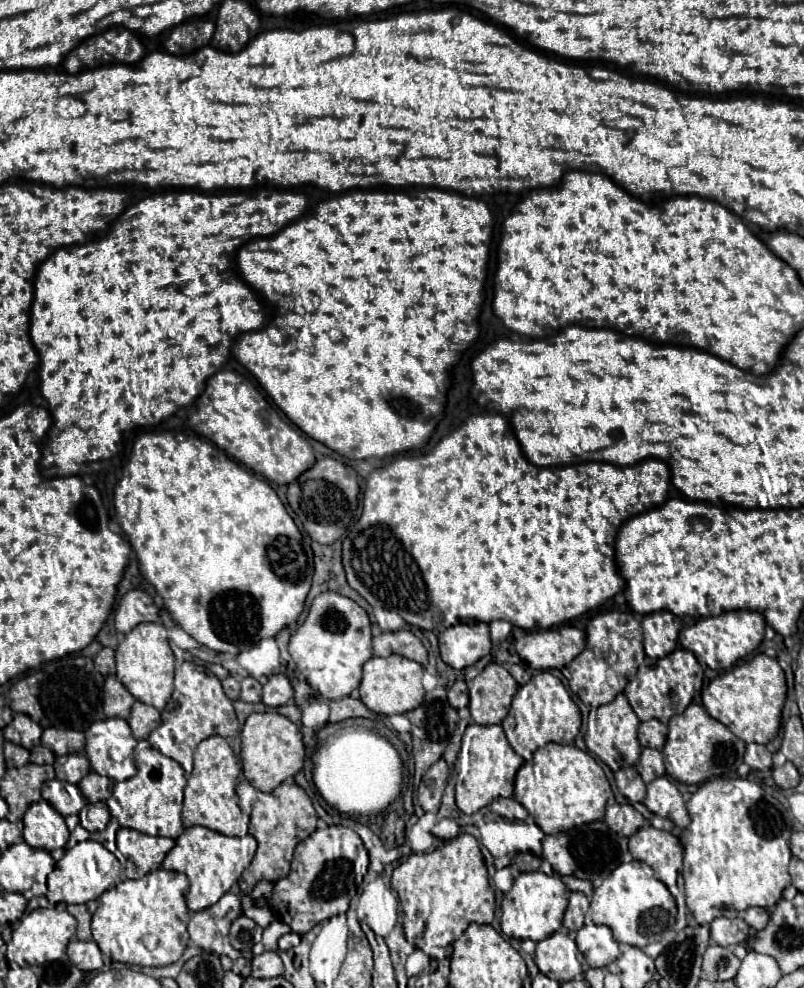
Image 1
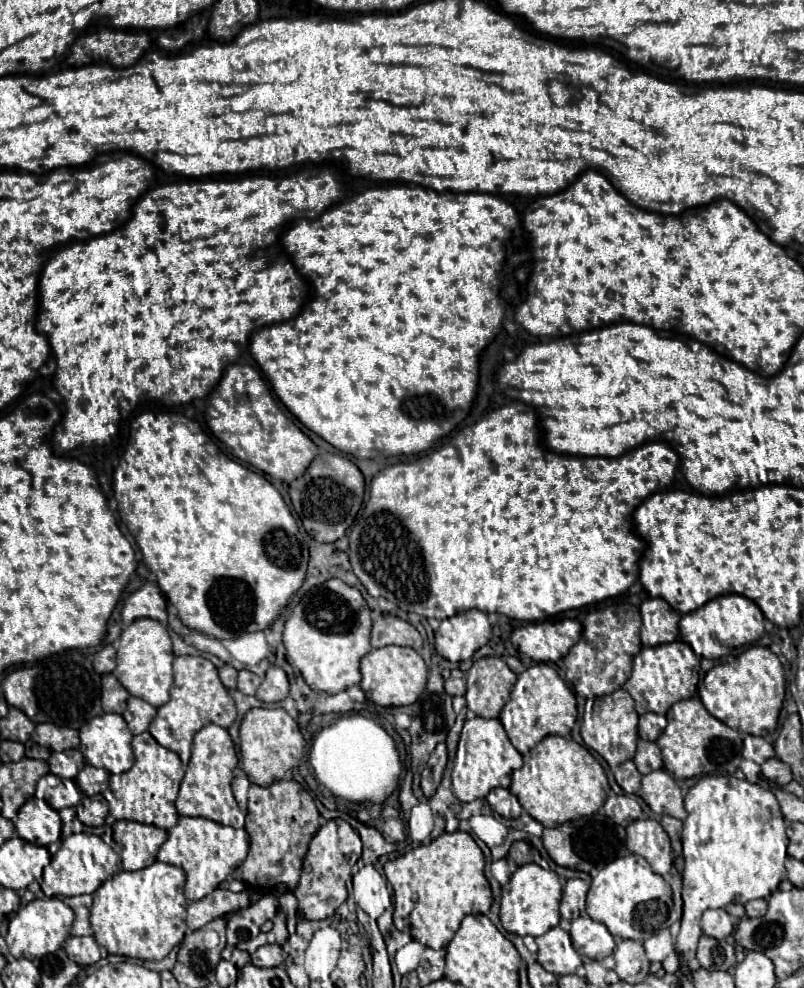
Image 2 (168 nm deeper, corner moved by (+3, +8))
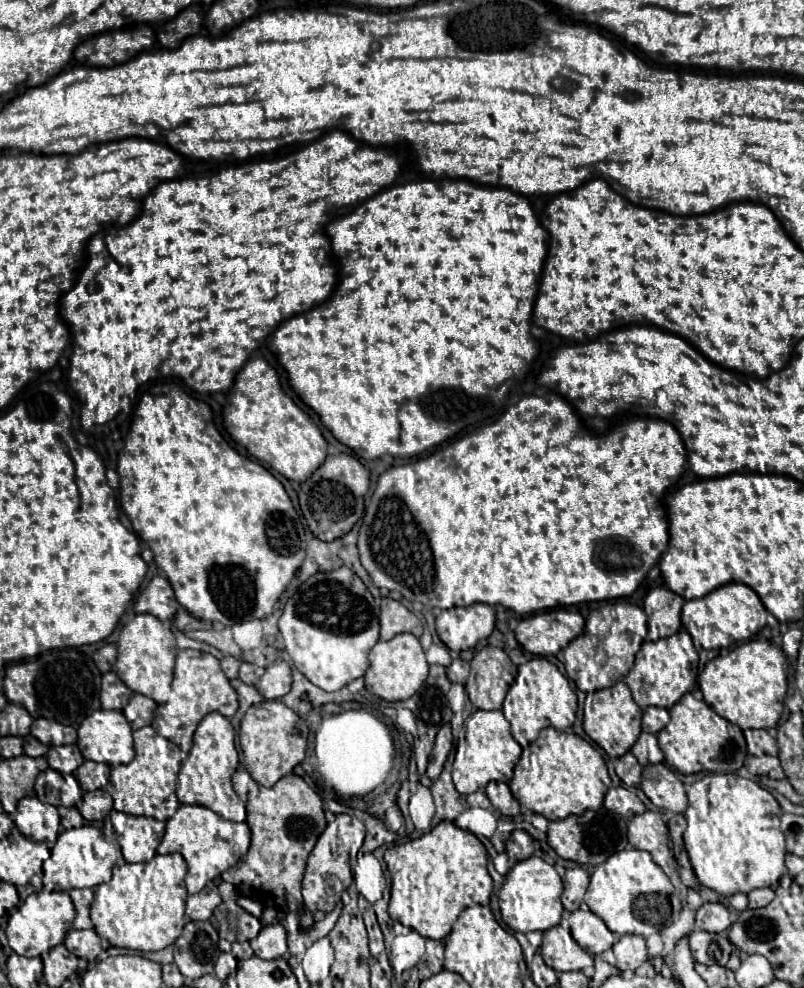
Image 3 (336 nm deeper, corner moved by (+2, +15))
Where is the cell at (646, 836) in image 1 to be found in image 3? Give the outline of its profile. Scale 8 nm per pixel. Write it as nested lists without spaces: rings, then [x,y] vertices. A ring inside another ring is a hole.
[[[647,810],[633,816],[627,824],[627,838],[633,848],[649,852],[661,868],[667,868],[671,858],[669,830],[661,812]]]

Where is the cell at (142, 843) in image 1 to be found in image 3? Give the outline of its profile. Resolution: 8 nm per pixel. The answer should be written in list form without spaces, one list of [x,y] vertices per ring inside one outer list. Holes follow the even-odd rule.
[[[111,812],[113,830],[127,863],[149,862],[165,834],[165,822],[125,812]]]

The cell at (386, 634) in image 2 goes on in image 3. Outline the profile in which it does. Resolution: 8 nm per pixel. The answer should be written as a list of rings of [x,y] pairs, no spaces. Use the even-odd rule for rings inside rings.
[[[391,598],[381,600],[379,622],[381,622],[379,640],[391,640],[395,634],[401,634],[401,632],[409,632],[417,638],[421,638],[423,634],[421,620],[413,612],[409,612],[401,602]]]

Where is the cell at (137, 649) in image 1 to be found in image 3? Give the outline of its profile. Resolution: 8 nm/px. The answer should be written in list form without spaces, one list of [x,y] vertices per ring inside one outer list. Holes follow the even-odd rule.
[[[137,614],[131,622],[127,622],[117,640],[117,662],[113,664],[113,672],[131,688],[133,692],[145,694],[157,704],[169,700],[171,682],[173,682],[173,668],[177,656],[177,642],[173,632],[155,616],[151,614]]]

